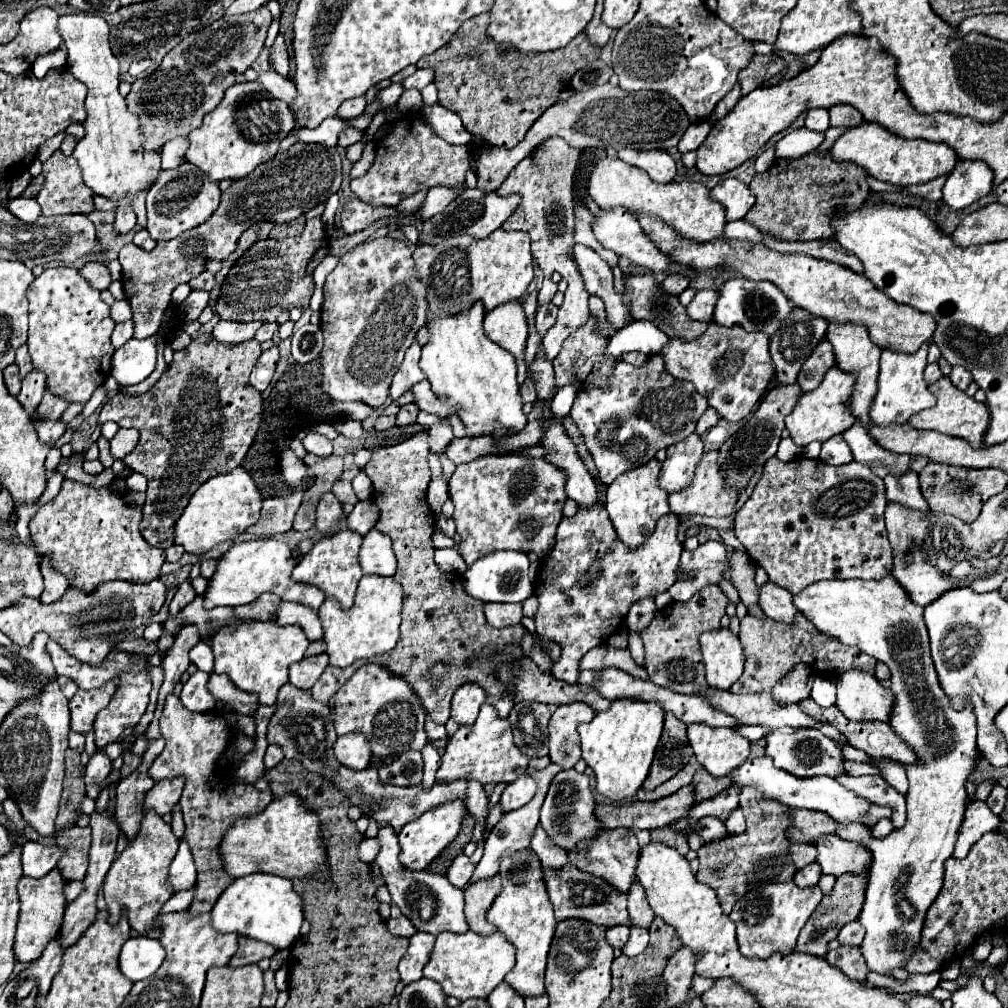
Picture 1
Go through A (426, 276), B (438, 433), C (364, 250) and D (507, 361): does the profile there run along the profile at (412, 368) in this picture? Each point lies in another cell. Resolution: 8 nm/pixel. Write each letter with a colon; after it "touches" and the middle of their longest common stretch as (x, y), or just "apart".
A: apart
B: apart
C: touches (399, 364)
D: touches (419, 364)

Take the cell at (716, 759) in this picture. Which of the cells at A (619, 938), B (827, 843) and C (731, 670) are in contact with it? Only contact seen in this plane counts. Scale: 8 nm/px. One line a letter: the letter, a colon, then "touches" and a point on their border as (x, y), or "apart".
A: apart
B: apart
C: apart

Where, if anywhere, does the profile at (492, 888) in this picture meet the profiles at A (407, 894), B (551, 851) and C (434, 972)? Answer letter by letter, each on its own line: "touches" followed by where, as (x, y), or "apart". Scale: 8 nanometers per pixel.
A: touches (463, 910)
B: apart
C: touches (480, 933)

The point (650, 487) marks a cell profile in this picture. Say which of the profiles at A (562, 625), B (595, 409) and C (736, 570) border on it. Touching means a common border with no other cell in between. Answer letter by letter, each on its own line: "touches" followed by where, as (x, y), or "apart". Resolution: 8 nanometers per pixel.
A: touches (622, 541)
B: touches (629, 470)
C: apart

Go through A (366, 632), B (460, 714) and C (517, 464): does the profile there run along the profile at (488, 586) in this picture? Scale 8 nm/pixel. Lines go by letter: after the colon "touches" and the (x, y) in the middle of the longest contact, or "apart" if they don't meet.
A: apart
B: apart
C: touches (495, 552)

